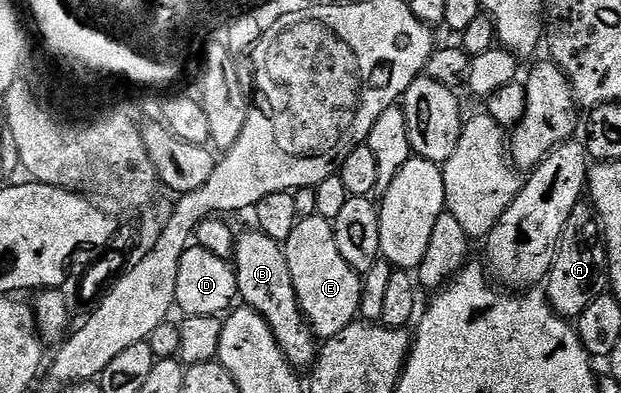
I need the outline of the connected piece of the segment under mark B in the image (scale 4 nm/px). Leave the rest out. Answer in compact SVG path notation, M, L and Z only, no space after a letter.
M259 230L241 231L236 237L236 290L239 299L252 308L270 326L282 354L289 364L297 370L307 369L316 359L318 351L317 337L312 335L312 327L298 306L294 294L294 282L290 278L290 266L281 241L262 234Z

